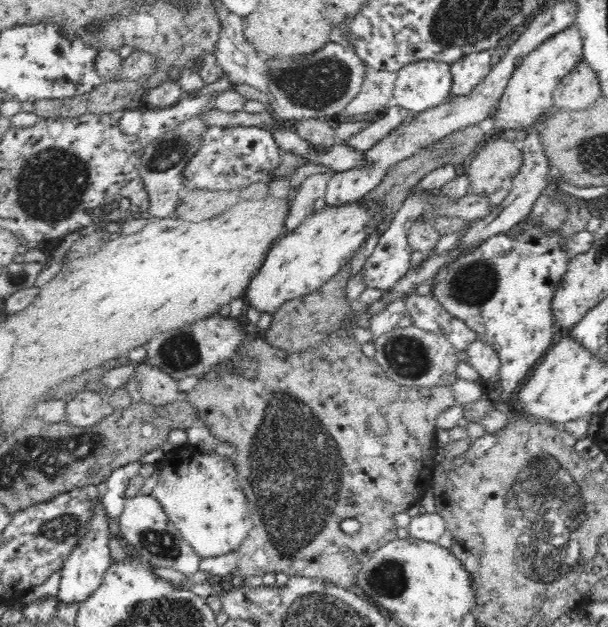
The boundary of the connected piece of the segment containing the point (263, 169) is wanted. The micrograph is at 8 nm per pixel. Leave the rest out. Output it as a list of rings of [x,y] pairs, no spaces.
[[[210,126],[203,134],[203,146],[189,160],[183,176],[187,184],[195,189],[240,190],[253,182],[268,182],[281,157],[282,148],[267,129]]]

